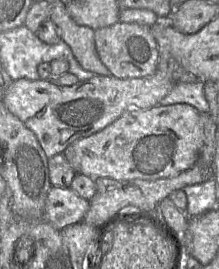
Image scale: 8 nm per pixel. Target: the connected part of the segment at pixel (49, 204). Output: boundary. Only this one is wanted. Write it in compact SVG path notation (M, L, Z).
M52 186L44 209L44 219L61 230L83 221L90 207L90 200L69 188Z

